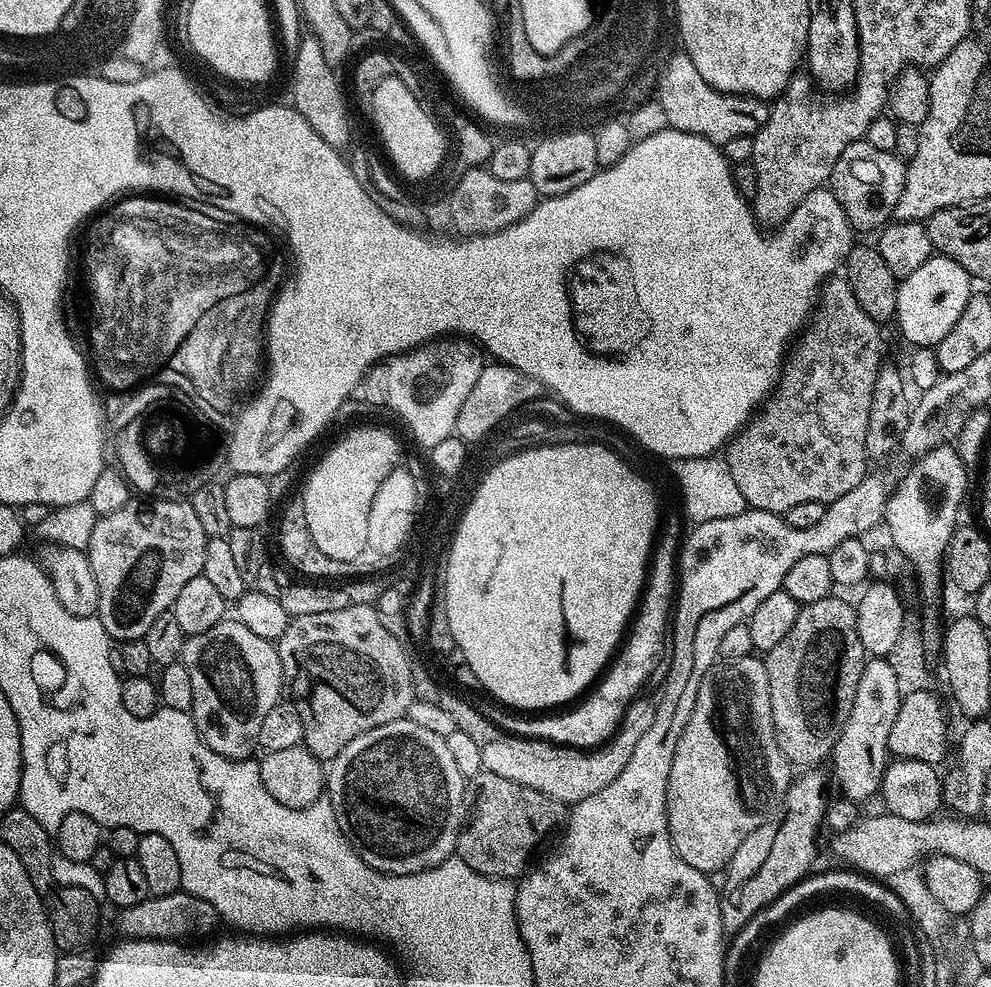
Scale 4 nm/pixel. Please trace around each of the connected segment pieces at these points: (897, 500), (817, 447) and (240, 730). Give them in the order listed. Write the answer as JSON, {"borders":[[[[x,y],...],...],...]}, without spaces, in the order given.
{"borders":[[[[941,446],[930,450],[915,461],[912,473],[895,485],[884,508],[883,523],[888,524],[892,544],[912,563],[916,584],[926,599],[932,600],[940,592],[942,561],[950,542],[950,534],[958,527],[956,515],[968,488],[969,469],[960,463],[955,447]]],[[[833,274],[824,281],[818,303],[802,335],[795,341],[794,351],[783,369],[774,395],[744,425],[744,431],[736,433],[726,445],[726,459],[730,466],[730,474],[734,474],[734,482],[738,482],[738,490],[742,490],[742,498],[748,508],[787,514],[790,506],[799,506],[806,502],[822,502],[827,506],[833,504],[838,498],[842,498],[842,494],[850,494],[850,490],[854,490],[854,486],[858,486],[864,481],[870,468],[870,461],[866,454],[866,425],[870,422],[870,402],[874,394],[874,378],[878,378],[878,370],[882,367],[883,361],[880,359],[884,356],[884,336],[880,330],[882,330],[881,325],[870,318],[865,310],[862,310],[862,306],[858,304],[858,300],[854,296],[854,291],[851,290],[851,286],[843,275]]],[[[225,618],[210,626],[210,630],[185,639],[182,663],[190,674],[190,683],[194,685],[190,715],[206,746],[210,746],[214,754],[222,754],[222,758],[249,759],[253,755],[252,751],[258,748],[258,729],[269,710],[274,710],[274,706],[281,703],[280,691],[283,693],[286,688],[284,668],[280,665],[276,644],[266,638],[258,638],[258,634],[246,630],[239,620]]]]}

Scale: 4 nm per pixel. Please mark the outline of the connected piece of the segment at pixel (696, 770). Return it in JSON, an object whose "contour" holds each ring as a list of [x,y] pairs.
{"contour":[[[744,656],[717,662],[705,676],[701,676],[694,714],[690,714],[690,722],[686,722],[682,738],[678,738],[674,762],[670,762],[670,778],[666,786],[670,838],[682,862],[690,862],[694,870],[705,874],[727,869],[730,858],[734,858],[734,850],[742,846],[754,829],[768,823],[777,807],[777,798],[784,797],[794,779],[793,765],[789,764],[786,754],[782,754],[774,734],[770,700],[752,698],[752,686],[740,666],[742,662]]]}

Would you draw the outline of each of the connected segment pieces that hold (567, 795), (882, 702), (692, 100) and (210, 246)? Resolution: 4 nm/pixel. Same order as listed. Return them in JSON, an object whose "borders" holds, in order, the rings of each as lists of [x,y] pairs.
{"borders":[[[[644,699],[633,700],[624,712],[615,736],[591,750],[550,740],[503,734],[482,748],[484,772],[498,774],[498,778],[510,778],[510,782],[530,786],[530,790],[542,790],[542,794],[550,794],[550,798],[558,798],[558,802],[569,806],[582,802],[582,798],[590,798],[590,794],[598,794],[598,790],[610,786],[610,782],[626,770],[626,762],[630,762],[630,754],[634,754],[634,746],[638,746],[642,734],[646,734],[654,722],[656,704]]],[[[872,658],[865,663],[862,678],[858,678],[858,694],[854,694],[854,706],[850,709],[850,718],[838,738],[830,757],[830,765],[836,771],[836,780],[845,797],[857,802],[875,797],[880,791],[884,769],[890,763],[888,739],[902,695],[898,688],[898,679],[887,658]]],[[[673,54],[664,64],[658,79],[658,101],[666,112],[669,128],[677,128],[686,134],[698,134],[712,144],[723,146],[730,138],[755,136],[768,117],[769,105],[754,96],[734,96],[731,92],[719,92],[698,74],[698,66],[686,54]]],[[[132,200],[132,204],[120,204],[100,228],[96,228],[96,236],[100,240],[87,245],[88,252],[88,284],[92,287],[92,325],[88,328],[88,344],[92,347],[92,356],[96,359],[97,368],[94,376],[108,388],[116,392],[127,393],[137,386],[143,385],[147,376],[152,376],[156,368],[169,363],[172,355],[182,346],[186,334],[194,330],[196,316],[208,308],[208,304],[215,304],[220,296],[228,296],[228,292],[236,292],[236,288],[244,288],[244,284],[252,284],[256,276],[260,276],[260,268],[264,268],[264,252],[268,252],[268,244],[264,244],[264,236],[256,236],[252,228],[232,228],[232,224],[216,224],[216,220],[208,220],[208,216],[200,216],[200,212],[188,212],[188,208],[176,208],[176,204],[156,204],[156,200]]]]}

